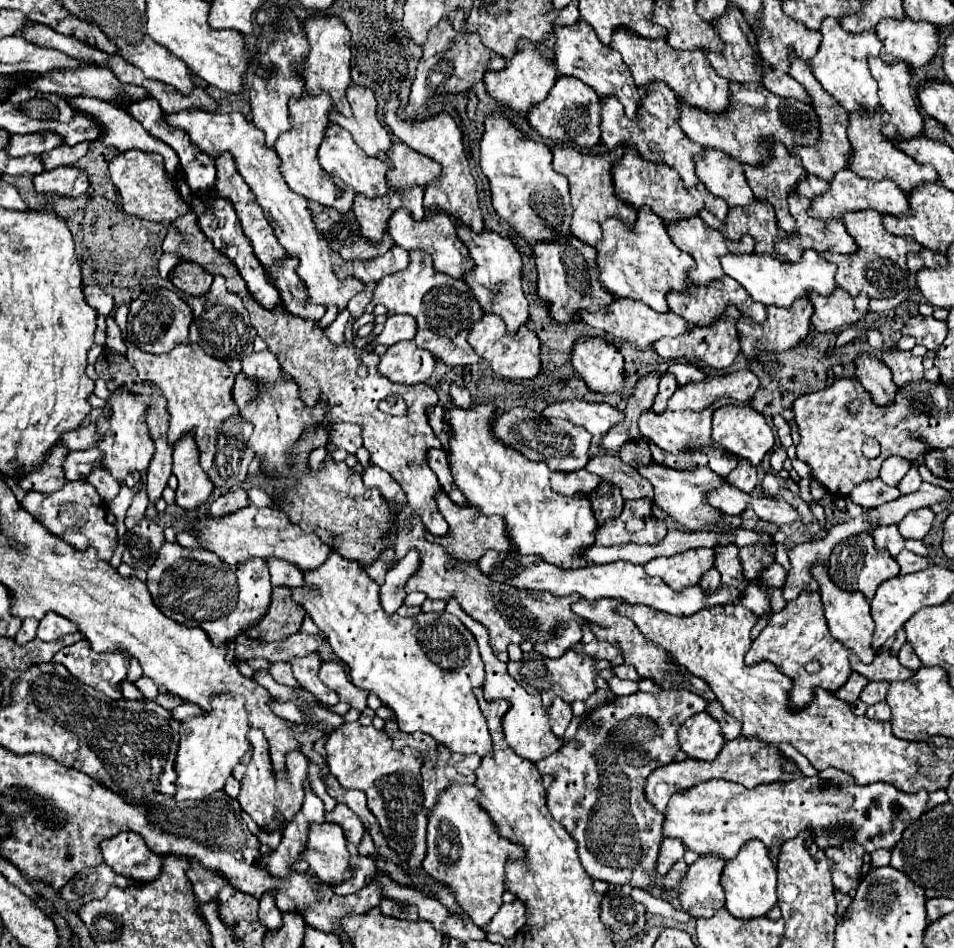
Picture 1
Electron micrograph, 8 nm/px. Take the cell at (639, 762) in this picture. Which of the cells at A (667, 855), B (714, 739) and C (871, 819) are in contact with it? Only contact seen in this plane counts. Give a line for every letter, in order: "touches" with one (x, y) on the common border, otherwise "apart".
A: touches (658, 853)
B: touches (682, 725)
C: touches (662, 825)

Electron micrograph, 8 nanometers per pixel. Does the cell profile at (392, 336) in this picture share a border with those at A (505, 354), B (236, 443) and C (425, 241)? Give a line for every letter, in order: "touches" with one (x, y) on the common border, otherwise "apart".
A: apart
B: apart
C: apart

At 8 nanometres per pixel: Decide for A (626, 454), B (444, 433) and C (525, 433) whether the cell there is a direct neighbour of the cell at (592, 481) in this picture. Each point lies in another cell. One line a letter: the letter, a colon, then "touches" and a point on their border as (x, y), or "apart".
A: apart
B: touches (561, 493)
C: touches (568, 472)

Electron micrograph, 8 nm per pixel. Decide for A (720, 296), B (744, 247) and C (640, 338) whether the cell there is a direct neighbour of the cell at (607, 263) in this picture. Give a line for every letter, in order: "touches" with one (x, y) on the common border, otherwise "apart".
A: touches (677, 292)
B: touches (683, 250)
C: touches (643, 304)

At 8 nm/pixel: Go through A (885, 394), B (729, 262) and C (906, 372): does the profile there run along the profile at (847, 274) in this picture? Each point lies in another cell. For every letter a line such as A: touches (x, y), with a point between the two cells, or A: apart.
A: apart
B: touches (836, 268)
C: apart

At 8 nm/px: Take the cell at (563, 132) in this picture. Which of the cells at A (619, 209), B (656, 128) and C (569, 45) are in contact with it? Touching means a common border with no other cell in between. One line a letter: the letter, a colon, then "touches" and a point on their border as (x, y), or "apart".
A: touches (568, 146)
B: touches (599, 120)
C: touches (583, 82)

